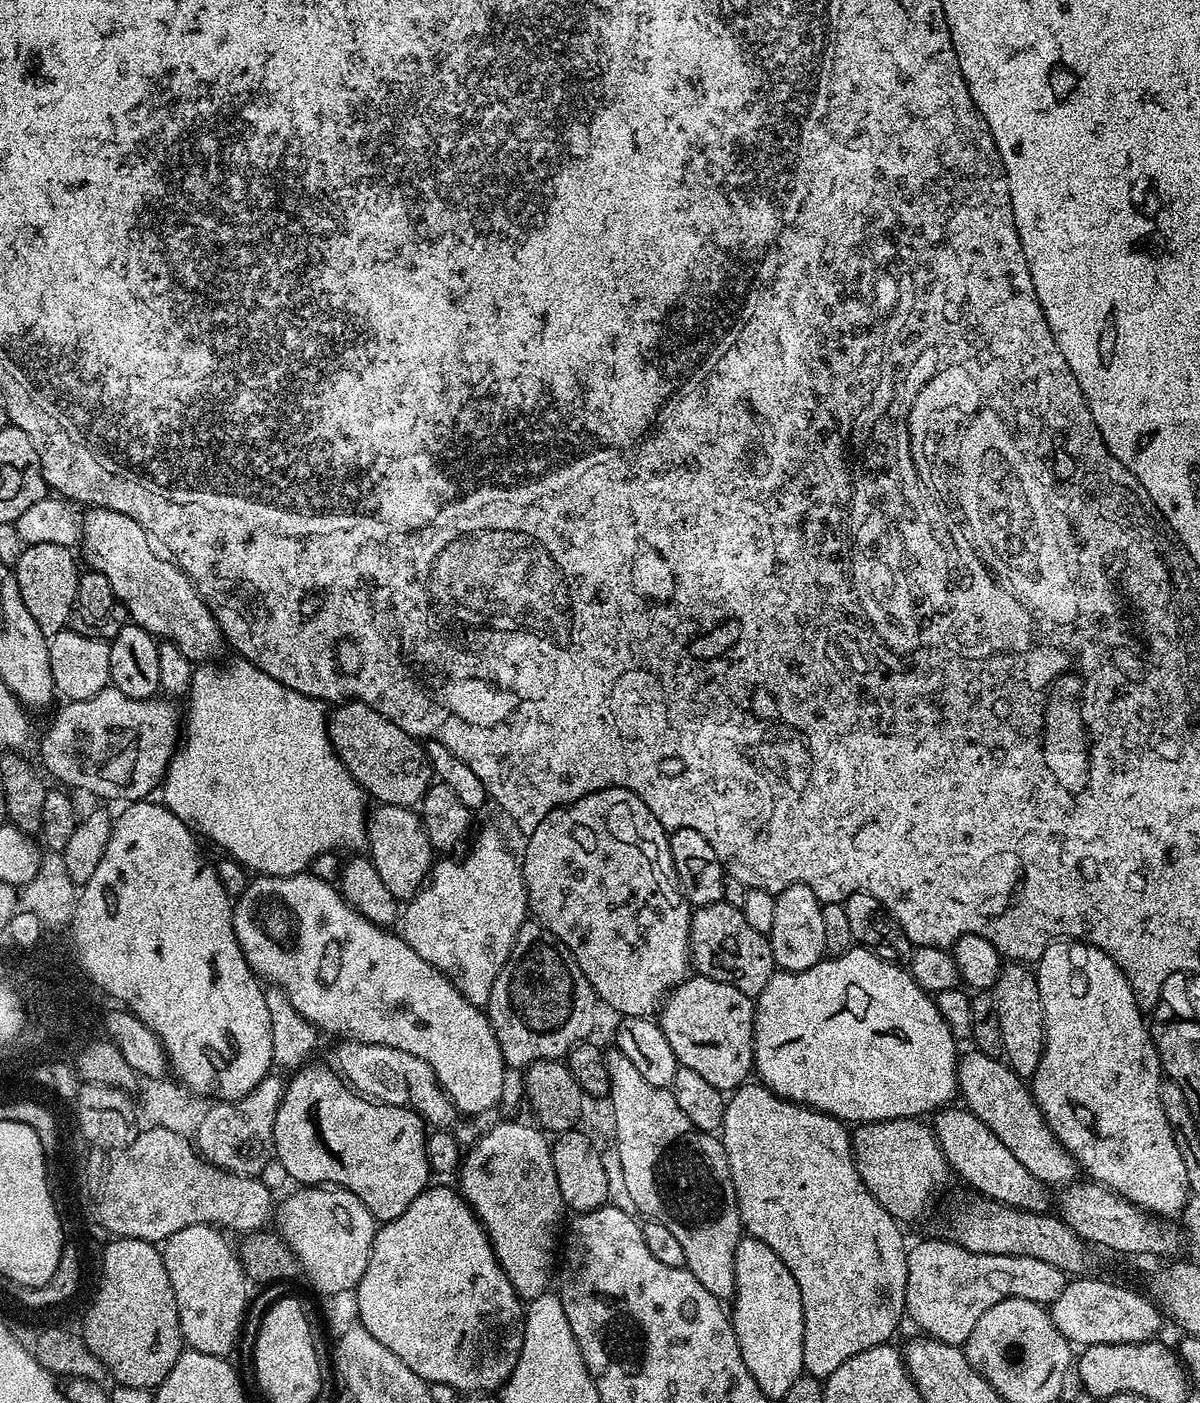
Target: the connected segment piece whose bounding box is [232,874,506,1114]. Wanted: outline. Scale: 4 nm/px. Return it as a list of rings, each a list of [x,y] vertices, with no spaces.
[[[311,874],[298,876],[257,875],[255,878],[249,879],[244,891],[235,897],[232,925],[234,926],[234,934],[238,938],[238,946],[257,977],[263,978],[265,981],[268,979],[269,985],[279,988],[285,996],[290,998],[294,1008],[321,1033],[329,1032],[330,1035],[336,1036],[335,1038],[345,1040],[361,1040],[363,1044],[394,1046],[394,1050],[406,1050],[406,1054],[414,1054],[418,1058],[422,1058],[422,1062],[431,1064],[438,1082],[451,1098],[457,1113],[488,1112],[499,1102],[500,1095],[504,1092],[506,1065],[502,1058],[502,1050],[498,1046],[498,1038],[488,1021],[487,1011],[483,1007],[471,1004],[440,971],[434,966],[430,966],[430,962],[426,962],[426,958],[418,958],[418,954],[414,954],[414,950],[405,942],[403,935],[396,933],[395,936],[392,930],[370,922],[365,916],[354,911],[329,881],[319,880]]]

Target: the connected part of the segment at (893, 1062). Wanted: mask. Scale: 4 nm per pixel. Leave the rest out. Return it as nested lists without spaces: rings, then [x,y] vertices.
[[[854,946],[840,956],[833,956],[819,960],[810,970],[801,972],[773,972],[770,982],[762,990],[762,994],[755,997],[756,1021],[754,1022],[754,1072],[759,1083],[778,1094],[783,1100],[793,1100],[796,1104],[803,1104],[824,1112],[827,1116],[847,1122],[852,1126],[873,1124],[883,1120],[907,1120],[909,1118],[924,1118],[937,1110],[953,1103],[958,1096],[958,1051],[956,1052],[957,1037],[953,1036],[946,1018],[938,1010],[935,999],[918,986],[918,982],[907,967],[899,968],[888,960],[879,960],[877,953],[871,948]]]

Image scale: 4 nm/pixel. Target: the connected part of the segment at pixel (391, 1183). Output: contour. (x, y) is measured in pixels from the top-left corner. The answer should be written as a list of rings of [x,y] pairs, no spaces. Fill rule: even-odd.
[[[304,1066],[295,1073],[296,1076],[291,1081],[287,1081],[284,1097],[278,1106],[278,1114],[274,1118],[274,1156],[284,1167],[284,1172],[288,1176],[293,1176],[297,1180],[297,1185],[304,1186],[309,1182],[323,1182],[328,1186],[345,1188],[348,1192],[352,1192],[358,1197],[370,1211],[377,1221],[393,1220],[398,1218],[398,1214],[402,1214],[402,1210],[406,1210],[406,1206],[410,1206],[410,1202],[414,1202],[414,1198],[418,1198],[418,1194],[422,1194],[425,1188],[429,1187],[430,1169],[428,1166],[428,1155],[426,1154],[426,1125],[420,1115],[413,1108],[403,1108],[402,1106],[390,1106],[389,1104],[375,1103],[355,1092],[340,1079],[339,1075],[331,1067],[310,1068]]]

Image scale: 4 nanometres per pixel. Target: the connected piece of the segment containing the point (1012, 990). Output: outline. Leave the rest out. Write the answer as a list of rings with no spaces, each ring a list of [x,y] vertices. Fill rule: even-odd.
[[[1008,962],[1001,967],[994,985],[998,1002],[998,1026],[1002,1026],[1003,1055],[1009,1068],[1013,1068],[1021,1078],[1030,1078],[1038,1070],[1038,1062],[1042,1062],[1044,1053],[1044,1007],[1038,994],[1038,982],[1035,971],[1020,962]]]

